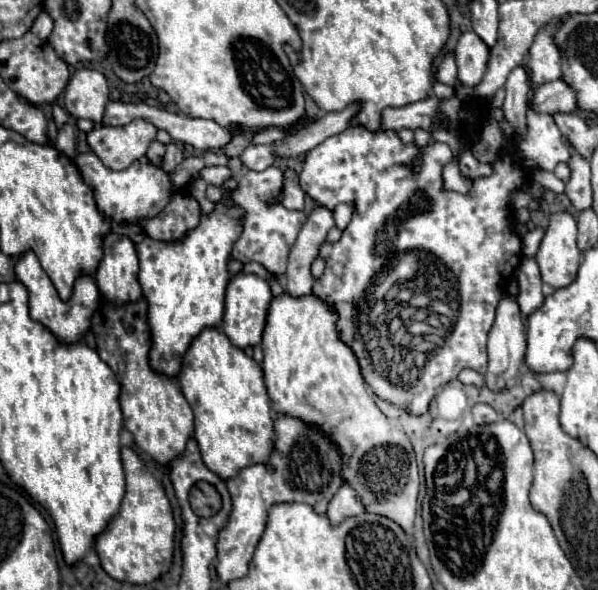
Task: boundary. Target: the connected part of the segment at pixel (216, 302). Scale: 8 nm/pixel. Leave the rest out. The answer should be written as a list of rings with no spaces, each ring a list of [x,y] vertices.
[[[229,194],[215,204],[211,216],[201,216],[201,224],[191,230],[185,240],[175,244],[157,242],[145,236],[135,244],[139,256],[139,282],[149,304],[149,330],[153,332],[153,348],[149,350],[149,364],[153,372],[167,378],[177,378],[181,360],[189,344],[205,328],[221,328],[225,286],[229,282],[227,260],[233,242],[241,234],[243,212],[235,208]]]

